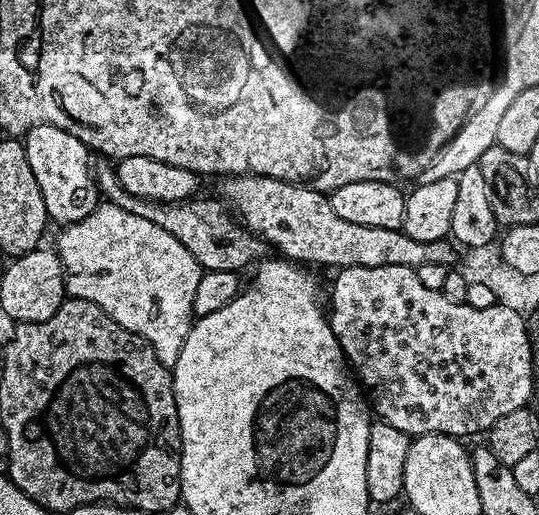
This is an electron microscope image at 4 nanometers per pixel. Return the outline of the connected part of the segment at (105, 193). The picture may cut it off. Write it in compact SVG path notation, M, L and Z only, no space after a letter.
M104 156L94 157L91 169L100 197L108 205L123 208L135 216L143 216L143 220L151 220L151 224L159 224L159 228L167 228L167 232L171 232L171 236L175 236L175 240L179 240L179 244L183 244L183 248L187 248L187 252L195 256L202 271L235 270L241 272L244 271L244 266L251 265L252 267L258 260L266 257L265 239L254 234L252 230L238 221L231 213L230 207L220 197L197 196L184 202L152 202L146 198L131 196L131 192L127 192L127 188L119 184L117 167L110 159Z

